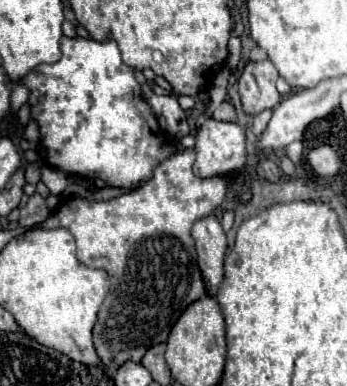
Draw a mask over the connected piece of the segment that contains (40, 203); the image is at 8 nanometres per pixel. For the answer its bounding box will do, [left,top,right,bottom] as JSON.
[20,193,50,227]

